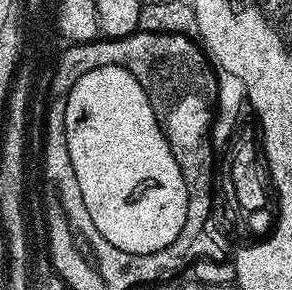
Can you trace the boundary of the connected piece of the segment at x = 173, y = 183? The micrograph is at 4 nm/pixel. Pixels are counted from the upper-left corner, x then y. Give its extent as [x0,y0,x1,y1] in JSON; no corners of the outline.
[64,64,188,253]

